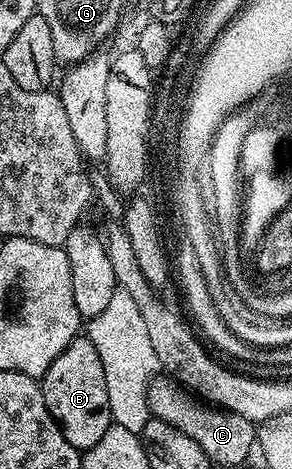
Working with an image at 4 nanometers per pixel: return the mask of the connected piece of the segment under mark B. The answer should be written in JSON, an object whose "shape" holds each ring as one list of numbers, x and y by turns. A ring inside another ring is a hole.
{"shape":[[79,337,71,341,68,349,60,353,56,361,52,361,52,365,40,380,40,386,44,405,48,405,48,413,67,437,97,437,108,433,112,420,108,388,104,381,104,365,100,361,100,353,96,353,96,345,92,345,89,337]]}

